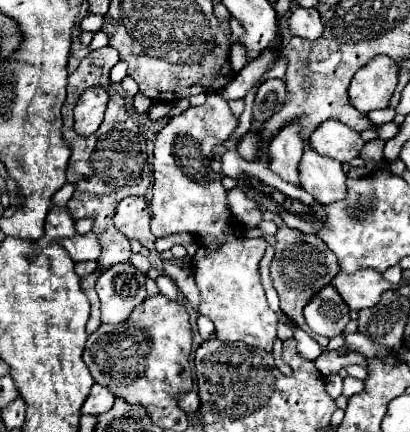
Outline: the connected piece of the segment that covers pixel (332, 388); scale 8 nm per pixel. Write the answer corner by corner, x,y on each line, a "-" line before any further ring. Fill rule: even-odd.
333,375
326,380
326,391
333,398
336,399
342,395
343,379
338,375

